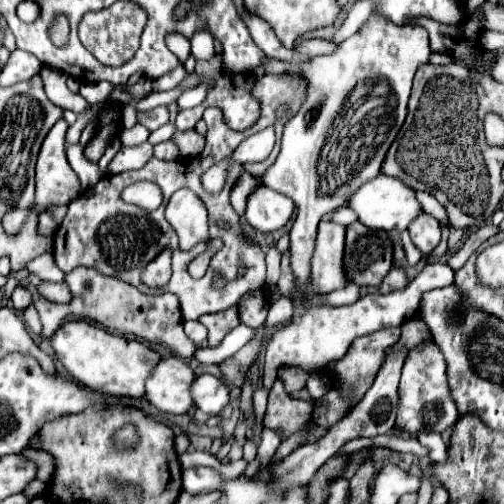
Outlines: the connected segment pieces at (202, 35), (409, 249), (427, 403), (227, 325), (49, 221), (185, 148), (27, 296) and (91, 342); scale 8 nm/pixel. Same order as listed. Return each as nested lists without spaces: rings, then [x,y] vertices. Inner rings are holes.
[[[200,31],[192,37],[192,55],[196,61],[208,61],[216,55],[214,37],[208,31]]]
[[[404,230],[400,235],[400,240],[403,246],[403,249],[406,253],[406,267],[415,266],[422,258],[421,252],[416,249],[414,244],[411,241],[408,230]]]
[[[434,343],[420,345],[408,353],[402,369],[402,379],[398,385],[398,397],[400,399],[394,429],[410,433],[410,437],[418,437],[422,431],[444,433],[460,417],[456,403],[450,397],[450,385],[446,379],[446,361]]]
[[[238,305],[226,309],[226,311],[202,315],[200,323],[206,325],[206,329],[208,329],[208,347],[218,347],[218,345],[222,343],[222,339],[224,339],[234,327],[240,325]]]
[[[48,211],[40,213],[40,223],[38,223],[38,225],[40,225],[40,227],[38,227],[38,233],[40,233],[40,235],[54,235],[56,229],[58,229],[58,223],[54,221],[54,217],[52,217]]]
[[[176,131],[176,135],[172,137],[172,141],[178,143],[182,155],[188,157],[188,159],[196,157],[196,155],[202,153],[202,149],[204,149],[204,139],[202,139],[196,131],[184,131],[184,133]]]
[[[18,285],[18,287],[14,289],[14,293],[12,293],[12,305],[14,305],[14,309],[24,311],[30,303],[32,303],[32,293],[30,293],[26,287]]]
[[[66,321],[50,337],[52,349],[64,369],[78,379],[78,383],[108,395],[140,398],[144,396],[144,381],[150,367],[158,363],[160,355],[138,341],[126,341],[122,335],[114,335],[102,327],[86,321]]]

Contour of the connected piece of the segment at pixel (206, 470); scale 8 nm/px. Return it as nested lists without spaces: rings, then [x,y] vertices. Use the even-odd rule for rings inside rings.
[[[210,467],[182,469],[182,489],[184,489],[184,481],[186,481],[186,491],[192,495],[220,487],[220,475]]]

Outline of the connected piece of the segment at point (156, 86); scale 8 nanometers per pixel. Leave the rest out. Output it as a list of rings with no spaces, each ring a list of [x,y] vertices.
[[[176,67],[176,69],[172,69],[170,73],[162,75],[160,79],[154,79],[154,81],[152,81],[152,91],[170,91],[170,89],[174,89],[184,77],[186,77],[186,71]]]

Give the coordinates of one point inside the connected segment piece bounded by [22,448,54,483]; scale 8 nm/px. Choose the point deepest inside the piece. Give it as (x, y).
(44, 461)

